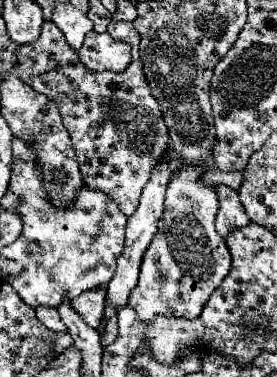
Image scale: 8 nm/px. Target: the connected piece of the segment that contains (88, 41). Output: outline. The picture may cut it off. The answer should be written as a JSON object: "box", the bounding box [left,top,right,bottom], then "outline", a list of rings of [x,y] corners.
{"box":[77,33,131,73],"outline":[[[87,33],[83,47],[77,51],[79,61],[91,71],[115,71],[121,73],[127,69],[131,59],[131,47],[123,41],[111,39],[109,33]]]}

